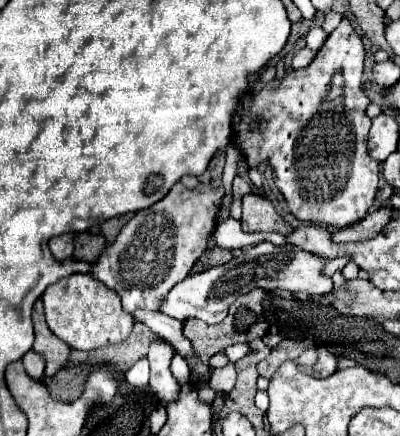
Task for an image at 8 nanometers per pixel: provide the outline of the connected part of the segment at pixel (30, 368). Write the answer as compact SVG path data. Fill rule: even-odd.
M27 352L25 356L23 356L23 366L25 366L25 370L29 372L29 376L33 376L33 378L43 378L43 368L45 368L45 362L43 362L43 358L41 356L37 356L35 352Z

